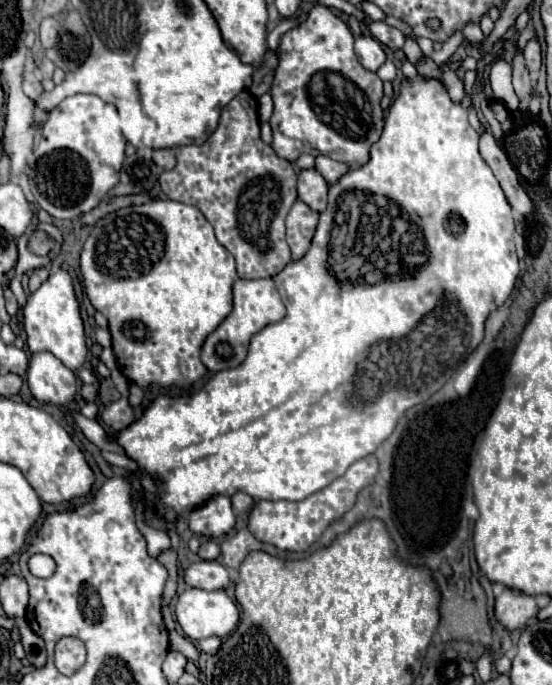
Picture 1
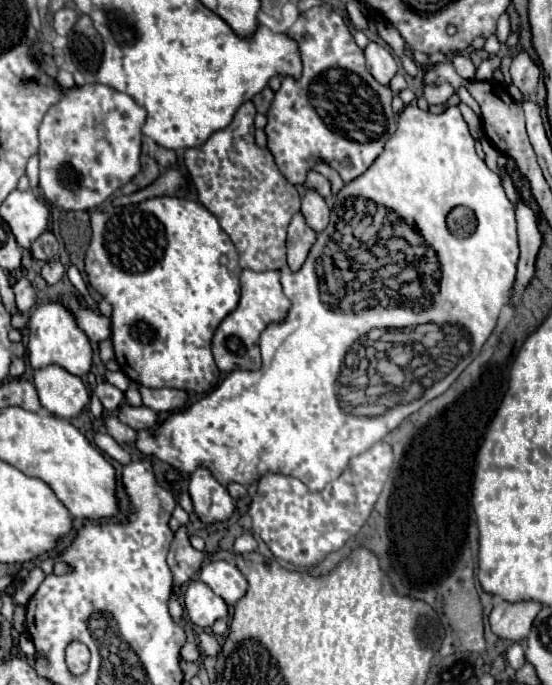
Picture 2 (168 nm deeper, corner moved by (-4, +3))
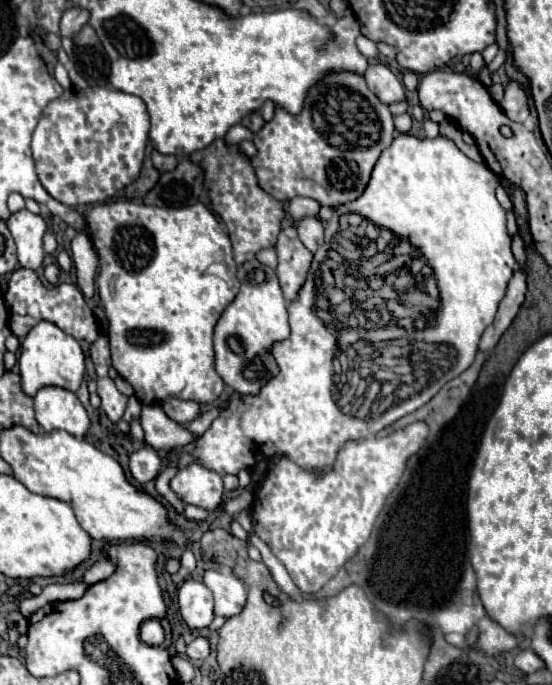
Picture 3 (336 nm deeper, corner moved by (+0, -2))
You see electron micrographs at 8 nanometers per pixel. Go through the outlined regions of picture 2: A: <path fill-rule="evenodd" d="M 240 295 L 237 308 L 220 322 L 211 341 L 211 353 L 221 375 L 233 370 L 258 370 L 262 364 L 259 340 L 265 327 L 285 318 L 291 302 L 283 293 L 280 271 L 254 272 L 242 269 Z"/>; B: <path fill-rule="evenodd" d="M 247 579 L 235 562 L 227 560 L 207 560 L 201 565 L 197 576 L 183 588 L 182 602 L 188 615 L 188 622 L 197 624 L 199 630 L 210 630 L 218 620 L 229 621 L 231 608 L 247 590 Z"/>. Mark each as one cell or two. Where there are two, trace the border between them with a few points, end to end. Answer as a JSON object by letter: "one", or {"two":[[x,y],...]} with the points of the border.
{"A":"one","B":{"two":[[195,577],[204,581],[232,606]]}}

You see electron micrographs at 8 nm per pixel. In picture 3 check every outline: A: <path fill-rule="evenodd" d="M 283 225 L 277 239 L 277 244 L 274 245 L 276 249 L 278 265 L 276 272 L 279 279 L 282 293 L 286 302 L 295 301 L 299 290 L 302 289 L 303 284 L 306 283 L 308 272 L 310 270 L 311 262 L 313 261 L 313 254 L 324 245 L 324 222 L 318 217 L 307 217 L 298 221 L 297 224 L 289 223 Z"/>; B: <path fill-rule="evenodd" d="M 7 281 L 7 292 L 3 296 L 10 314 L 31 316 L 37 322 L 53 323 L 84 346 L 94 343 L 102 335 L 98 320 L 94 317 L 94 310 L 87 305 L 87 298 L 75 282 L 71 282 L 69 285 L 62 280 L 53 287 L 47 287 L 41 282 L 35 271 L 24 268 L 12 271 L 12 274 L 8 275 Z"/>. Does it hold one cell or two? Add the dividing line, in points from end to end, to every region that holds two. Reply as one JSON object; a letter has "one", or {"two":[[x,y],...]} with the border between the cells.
{"A":{"two":[[295,225],[298,239],[312,254]]},"B":"one"}

